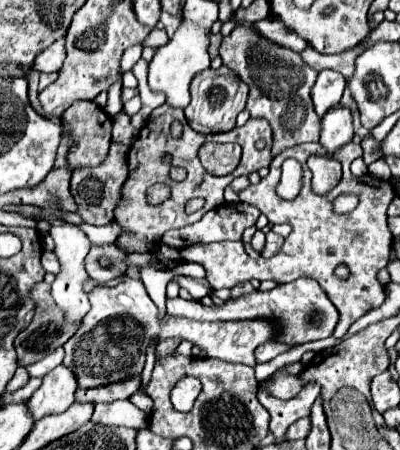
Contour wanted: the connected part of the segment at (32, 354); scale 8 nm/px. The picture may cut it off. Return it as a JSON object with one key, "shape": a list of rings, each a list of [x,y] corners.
{"shape":[[[36,283],[34,285],[34,289],[32,289],[32,299],[36,301],[36,315],[34,315],[34,319],[32,319],[32,323],[16,337],[16,353],[18,353],[18,363],[22,365],[22,367],[26,367],[26,365],[30,365],[30,363],[36,363],[36,361],[40,361],[44,355],[48,355],[48,353],[52,353],[52,351],[56,351],[58,347],[62,347],[74,333],[76,333],[76,329],[80,327],[80,323],[68,323],[66,319],[64,319],[64,311],[52,301],[52,295],[50,295],[50,285],[48,283]]]}

